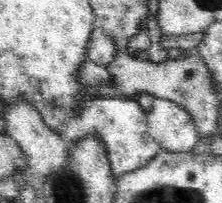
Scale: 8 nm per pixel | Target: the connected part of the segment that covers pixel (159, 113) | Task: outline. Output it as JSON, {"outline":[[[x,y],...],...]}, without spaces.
{"outline":[[[154,98],[147,114],[147,131],[161,148],[173,153],[189,152],[199,141],[192,116],[170,99]]]}

